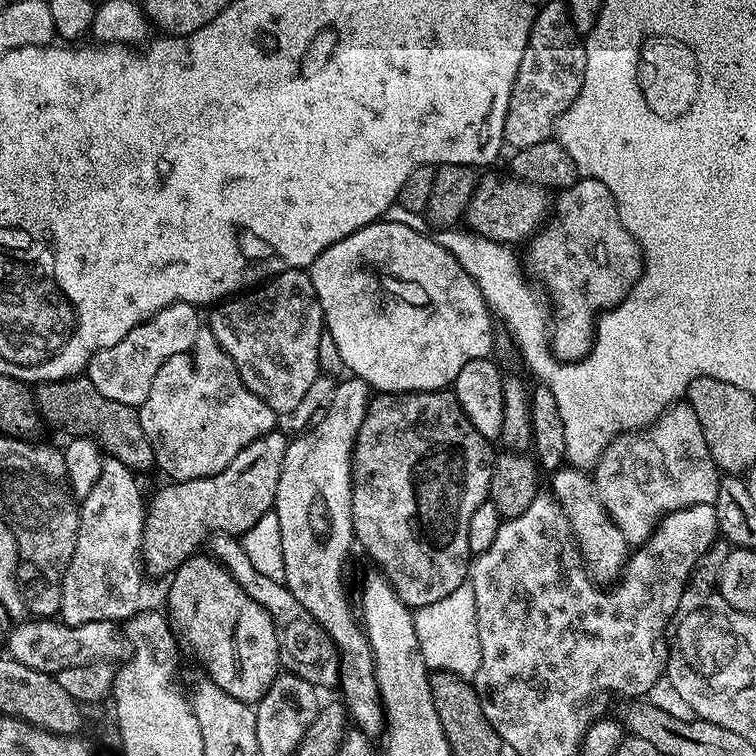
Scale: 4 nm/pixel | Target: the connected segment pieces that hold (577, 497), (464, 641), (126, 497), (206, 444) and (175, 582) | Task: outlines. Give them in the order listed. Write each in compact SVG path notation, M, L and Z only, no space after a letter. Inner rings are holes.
M562 466L551 475L551 495L558 500L560 508L567 514L571 526L573 541L590 577L600 584L610 584L619 579L627 558L630 545L617 524L606 514L598 498L593 477L583 469Z
M466 582L454 590L442 602L430 602L430 606L422 606L413 611L414 634L418 634L418 646L424 655L426 666L432 672L449 672L461 676L463 680L471 681L480 665L480 643L476 629L476 611L474 610L474 590L471 583Z
M105 459L100 477L82 498L78 542L62 582L62 606L59 619L72 628L86 622L114 620L127 622L141 611L140 591L146 573L140 547L144 537L146 499L140 494L137 473L122 462Z
M201 327L194 346L188 352L174 354L154 374L154 382L150 385L150 394L146 402L139 405L142 430L154 450L155 467L161 468L172 482L197 480L218 474L238 458L238 454L250 442L261 440L268 432L277 427L278 414L258 394L254 394L244 385L242 378L230 354L222 350L218 338L207 328Z
M197 554L182 562L168 582L166 612L179 639L196 651L204 663L203 671L230 698L255 705L282 668L270 614L247 596L223 564L208 554Z

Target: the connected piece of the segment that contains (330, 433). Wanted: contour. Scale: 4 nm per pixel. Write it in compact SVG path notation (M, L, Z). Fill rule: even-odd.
M344 378L335 385L332 401L322 415L305 431L289 439L286 458L282 462L282 474L278 474L278 490L272 507L278 518L278 527L282 533L282 562L284 579L282 583L291 594L301 602L313 616L318 626L332 639L340 656L340 681L342 703L354 725L355 731L369 738L379 737L386 725L384 707L380 701L380 691L376 682L376 668L372 665L372 651L364 631L354 615L354 608L348 605L344 594L344 563L348 560L348 551L354 548L352 530L352 447L356 444L356 435L368 413L370 389L365 380Z

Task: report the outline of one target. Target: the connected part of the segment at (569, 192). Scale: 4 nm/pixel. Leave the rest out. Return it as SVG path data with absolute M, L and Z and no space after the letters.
M587 178L577 179L575 184L563 189L555 197L554 215L531 240L527 241L527 248L528 253L523 253L522 263L527 275L542 285L554 313L554 319L550 324L552 352L559 360L581 360L592 349L592 337L600 313L609 312L611 308L623 302L626 294L630 294L640 277L645 275L646 254L638 246L630 230L622 226L614 194L610 194L610 190L602 186L602 182Z

